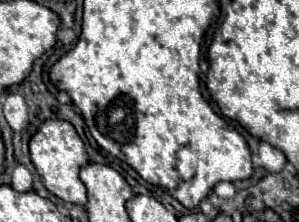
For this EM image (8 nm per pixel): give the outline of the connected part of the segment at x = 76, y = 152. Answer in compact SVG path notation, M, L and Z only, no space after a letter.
M46 119L38 133L30 139L30 159L36 167L36 173L40 175L44 187L54 193L56 197L74 203L74 205L86 205L86 187L78 177L80 167L88 163L88 155L84 149L82 139L78 137L76 129L68 121L60 119Z

